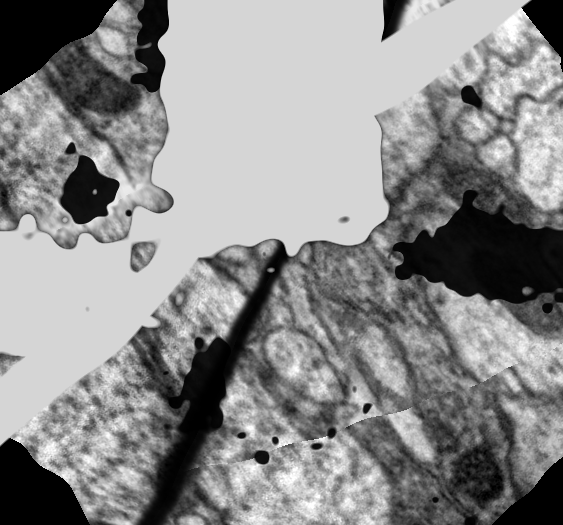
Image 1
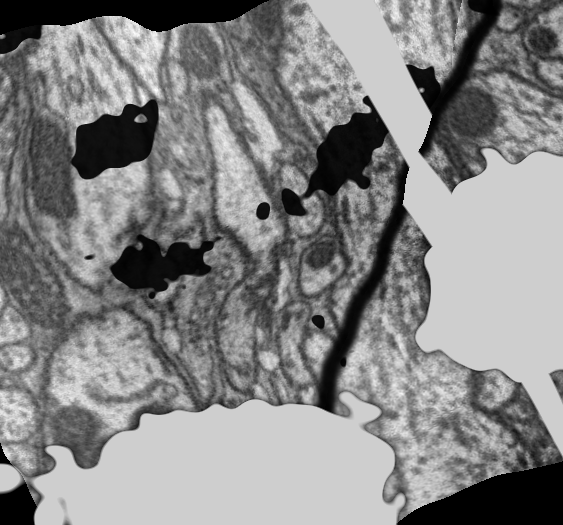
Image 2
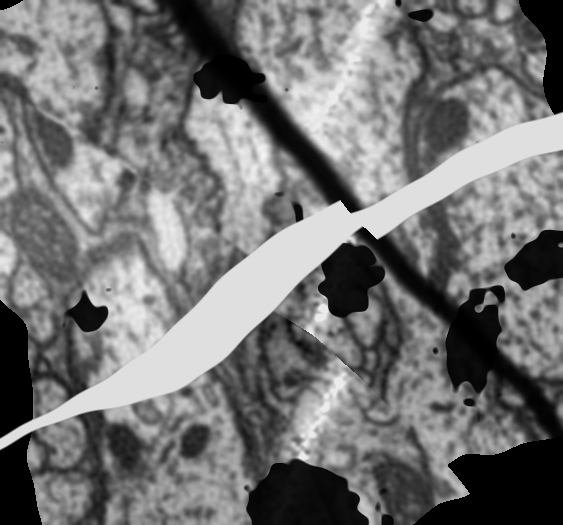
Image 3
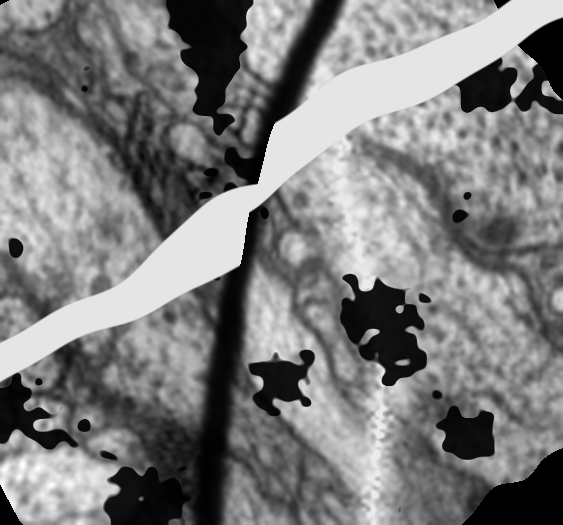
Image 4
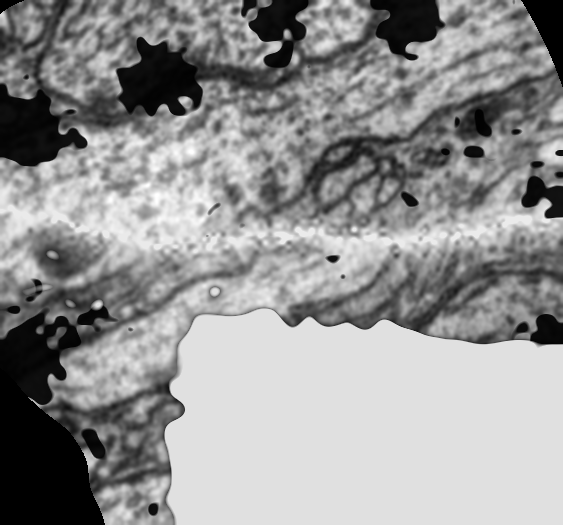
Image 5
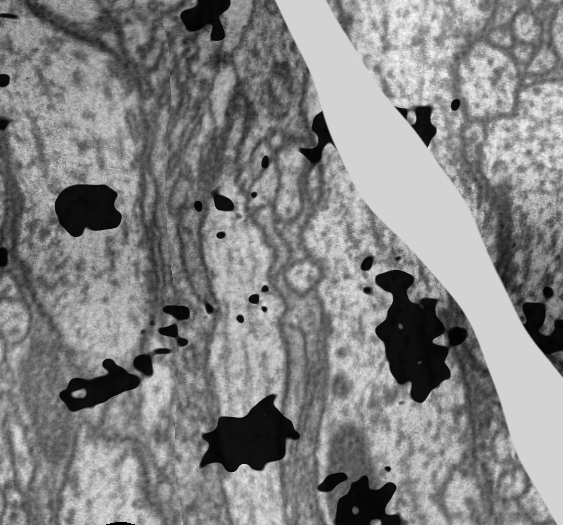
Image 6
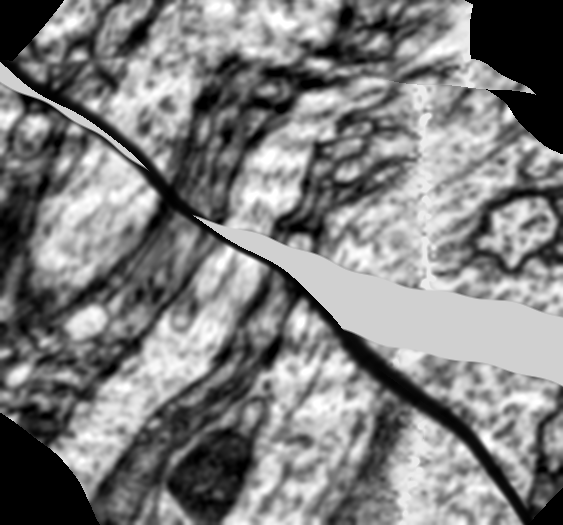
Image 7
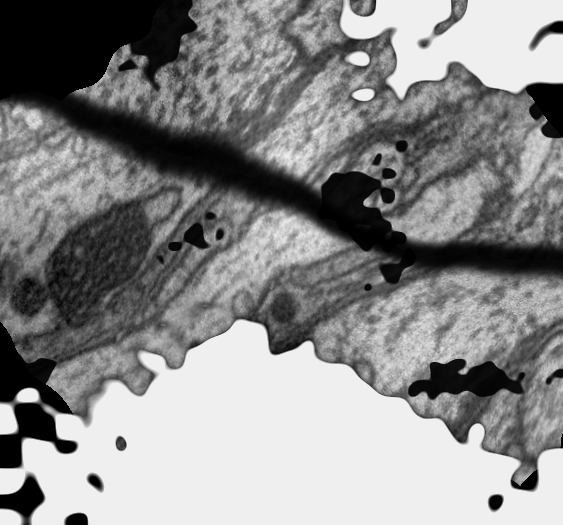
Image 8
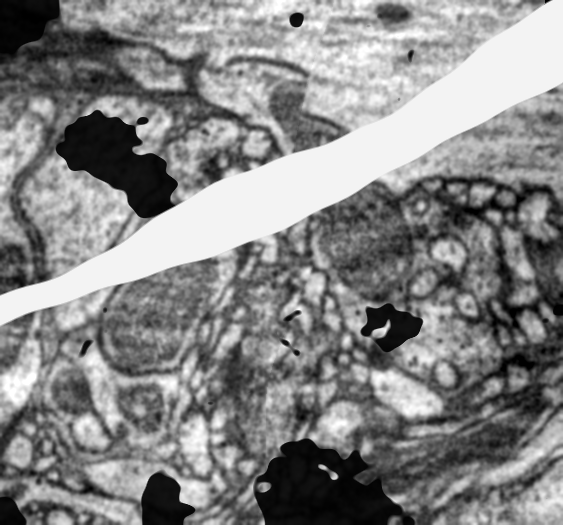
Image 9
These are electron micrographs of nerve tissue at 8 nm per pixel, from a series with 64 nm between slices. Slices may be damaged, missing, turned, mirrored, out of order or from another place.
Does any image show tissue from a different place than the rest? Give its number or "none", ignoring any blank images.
9

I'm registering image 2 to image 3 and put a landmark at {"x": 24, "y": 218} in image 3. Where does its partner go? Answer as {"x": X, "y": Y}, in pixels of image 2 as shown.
{"x": 6, "y": 251}

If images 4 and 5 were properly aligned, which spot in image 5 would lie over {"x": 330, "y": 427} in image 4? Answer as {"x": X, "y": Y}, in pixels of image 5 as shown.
{"x": 145, "y": 354}

